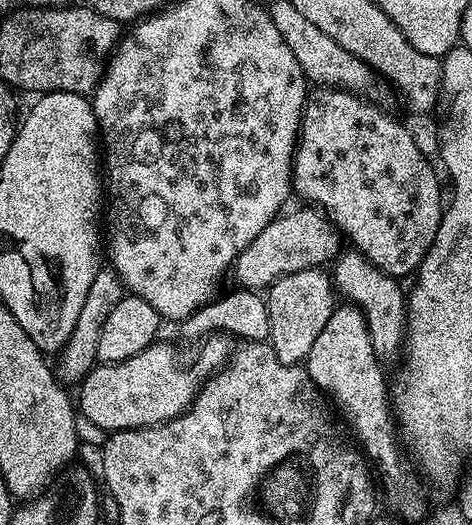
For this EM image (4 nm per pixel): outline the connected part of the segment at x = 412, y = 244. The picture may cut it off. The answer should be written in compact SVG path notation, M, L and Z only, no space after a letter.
M321 85L309 94L308 101L304 104L304 115L300 119L300 138L296 141L296 156L292 159L292 189L297 196L300 194L304 198L305 204L323 211L331 223L342 232L343 238L345 240L352 239L351 246L361 255L365 255L377 269L385 271L387 275L393 277L408 274L411 276L426 257L430 245L434 245L438 225L444 216L445 204L442 199L440 203L440 179L436 176L431 161L420 152L415 137L394 116L387 115L382 108L375 107L372 103L367 103L366 99L359 94L344 90L342 87Z

